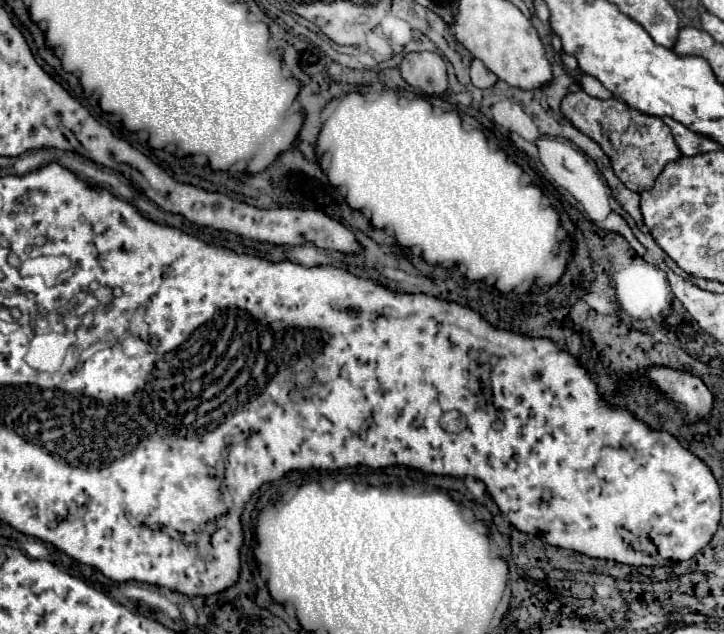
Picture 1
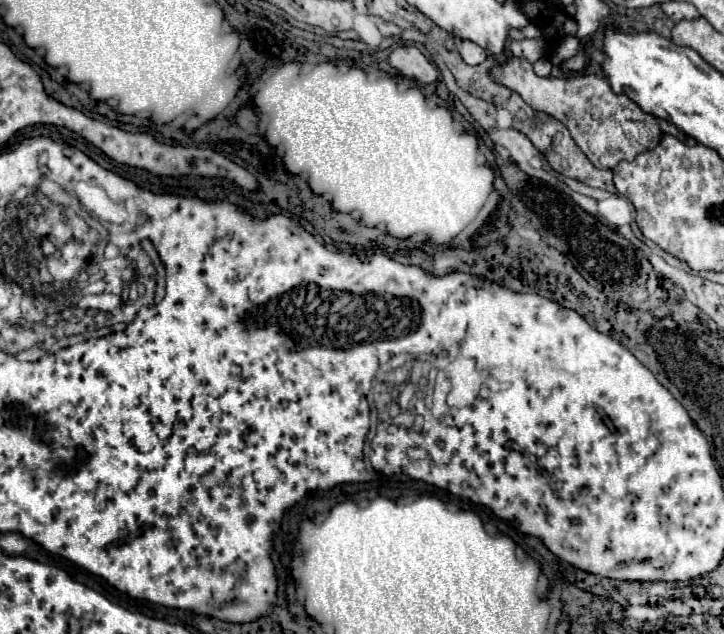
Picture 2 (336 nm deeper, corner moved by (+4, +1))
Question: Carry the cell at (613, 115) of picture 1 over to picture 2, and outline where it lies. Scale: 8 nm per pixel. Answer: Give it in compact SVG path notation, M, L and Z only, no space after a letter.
M520 58L502 62L500 66L492 68L490 74L496 82L518 92L534 110L560 120L596 168L614 170L618 162L634 160L638 154L652 150L664 136L656 116L642 112L626 96L614 94L608 80L596 74L574 78L540 78L534 74L532 64Z

